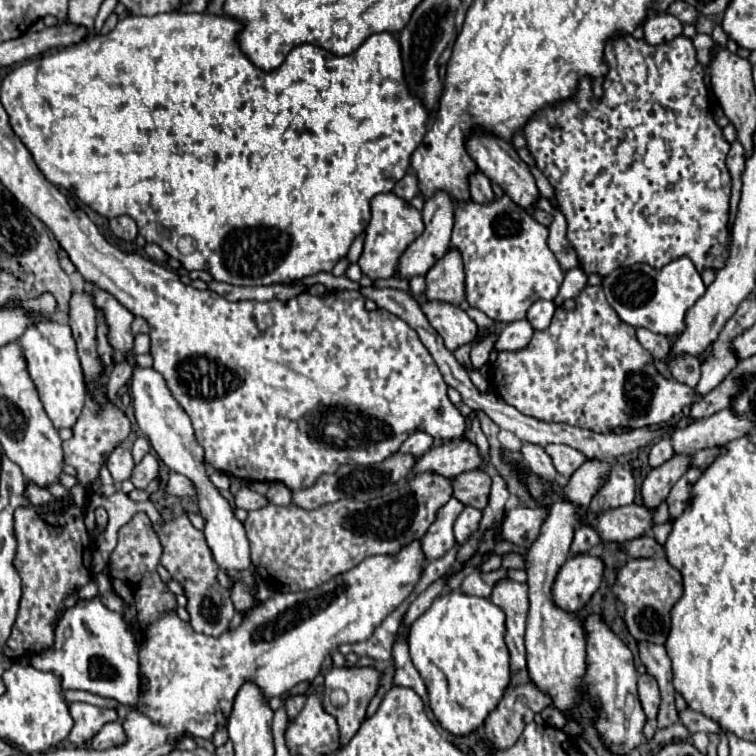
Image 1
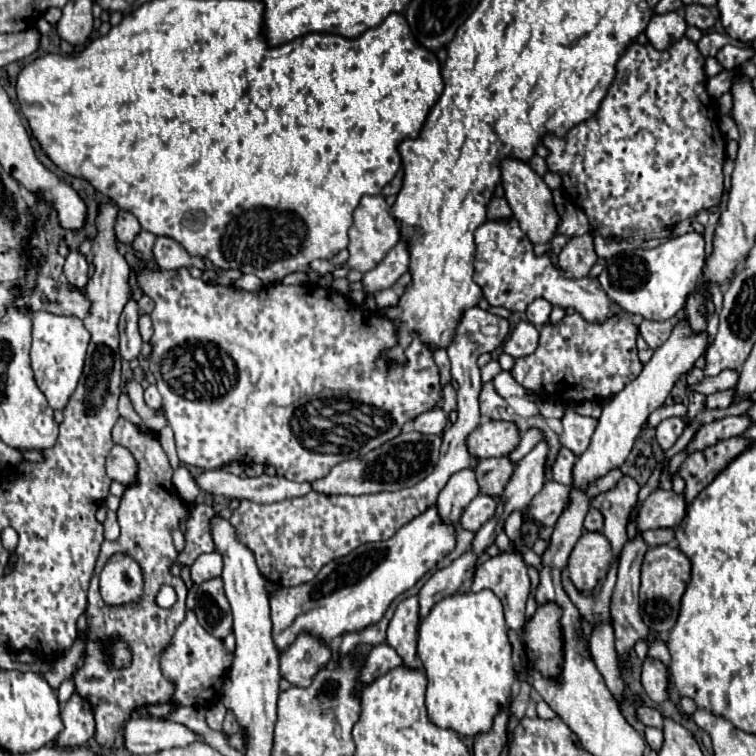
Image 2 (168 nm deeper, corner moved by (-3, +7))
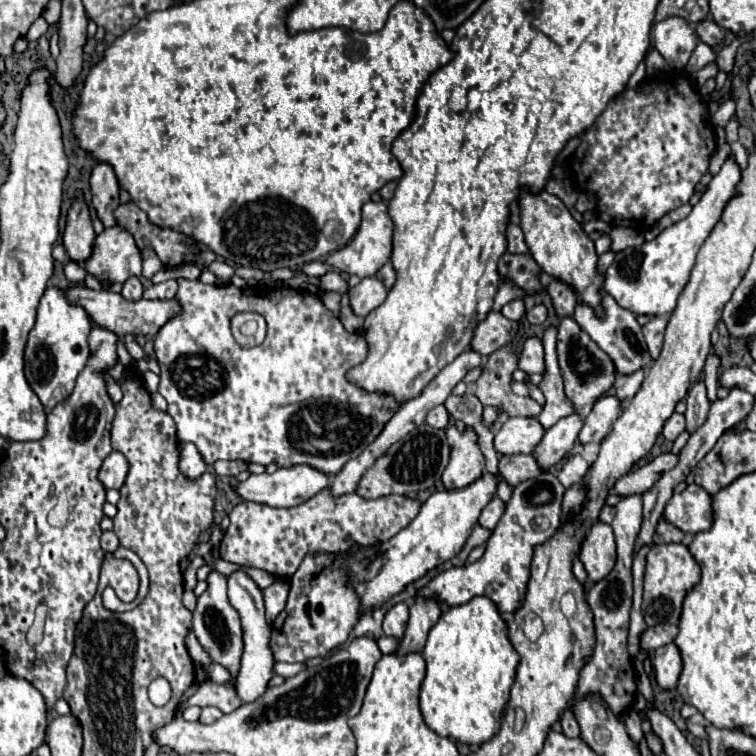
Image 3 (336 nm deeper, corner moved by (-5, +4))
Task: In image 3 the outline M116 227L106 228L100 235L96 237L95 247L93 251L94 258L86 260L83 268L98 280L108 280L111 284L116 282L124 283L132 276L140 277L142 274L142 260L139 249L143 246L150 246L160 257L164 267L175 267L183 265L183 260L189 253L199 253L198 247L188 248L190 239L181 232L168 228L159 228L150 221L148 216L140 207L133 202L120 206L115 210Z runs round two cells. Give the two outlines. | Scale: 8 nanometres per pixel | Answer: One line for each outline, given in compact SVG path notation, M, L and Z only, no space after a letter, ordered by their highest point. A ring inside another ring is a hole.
M133 202L120 206L115 210L115 218L118 226L128 229L134 236L139 249L150 246L160 257L164 267L175 267L183 265L183 260L189 253L199 253L198 247L188 248L190 239L181 232L168 228L159 228L150 221L148 216L140 207Z
M123 226L103 230L96 237L93 255L83 268L98 280L124 283L128 278L142 274L143 258L134 236Z

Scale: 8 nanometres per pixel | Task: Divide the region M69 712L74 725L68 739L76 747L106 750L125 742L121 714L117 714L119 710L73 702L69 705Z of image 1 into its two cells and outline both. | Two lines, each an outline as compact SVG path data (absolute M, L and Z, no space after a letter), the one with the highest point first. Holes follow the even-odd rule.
M73 702L69 705L69 712L74 725L68 739L76 747L89 746L91 739L109 722L121 719L119 710L110 709L84 702Z
M117 719L116 722L109 722L101 728L98 734L93 736L89 746L95 750L106 750L114 746L120 746L125 742L126 734L123 731L123 725L121 725L121 719Z

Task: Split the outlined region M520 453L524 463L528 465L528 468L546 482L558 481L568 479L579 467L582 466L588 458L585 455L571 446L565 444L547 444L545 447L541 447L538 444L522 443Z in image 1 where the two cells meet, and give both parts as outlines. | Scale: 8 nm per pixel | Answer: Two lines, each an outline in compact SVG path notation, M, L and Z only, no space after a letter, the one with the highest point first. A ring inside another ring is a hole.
M522 443L520 453L524 463L528 465L528 468L546 482L558 481L561 482L561 477L555 465L551 461L551 457L545 453L544 447L533 443Z
M547 444L545 453L551 457L555 470L559 473L561 480L568 479L588 458L571 446L565 444Z

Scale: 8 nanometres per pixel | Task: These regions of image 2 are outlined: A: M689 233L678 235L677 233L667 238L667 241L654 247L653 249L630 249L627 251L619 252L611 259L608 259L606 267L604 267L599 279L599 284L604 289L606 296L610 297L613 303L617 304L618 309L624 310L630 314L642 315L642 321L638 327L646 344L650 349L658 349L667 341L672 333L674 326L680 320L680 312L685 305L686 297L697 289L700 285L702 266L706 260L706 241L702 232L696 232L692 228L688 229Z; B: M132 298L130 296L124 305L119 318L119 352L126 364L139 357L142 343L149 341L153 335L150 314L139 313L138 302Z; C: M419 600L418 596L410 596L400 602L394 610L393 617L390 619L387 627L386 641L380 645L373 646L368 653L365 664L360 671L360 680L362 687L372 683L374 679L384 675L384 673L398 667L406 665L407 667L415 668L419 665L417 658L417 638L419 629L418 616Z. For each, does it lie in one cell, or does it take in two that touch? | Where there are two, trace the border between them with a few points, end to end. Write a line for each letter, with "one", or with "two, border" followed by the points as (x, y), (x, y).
A: two, border (679, 315), (677, 314), (660, 321), (647, 318), (644, 320)
B: two, border (140, 313), (137, 324), (143, 341)
C: two, border (385, 642), (395, 650), (403, 663)

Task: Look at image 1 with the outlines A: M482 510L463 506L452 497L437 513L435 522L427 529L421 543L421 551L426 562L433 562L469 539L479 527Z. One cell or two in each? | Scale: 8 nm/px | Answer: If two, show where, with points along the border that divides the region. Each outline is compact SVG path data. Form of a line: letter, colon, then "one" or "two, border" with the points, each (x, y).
A: two, border (464, 507), (452, 524), (456, 544)

